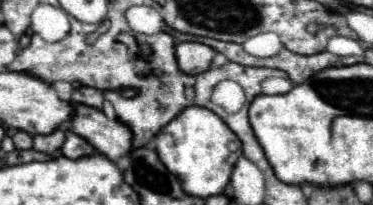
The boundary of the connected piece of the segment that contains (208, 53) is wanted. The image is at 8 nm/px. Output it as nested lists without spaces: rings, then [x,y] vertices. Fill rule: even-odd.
[[[199,42],[177,44],[177,62],[185,74],[201,74],[209,70],[215,54],[217,52],[211,46],[205,46]]]

